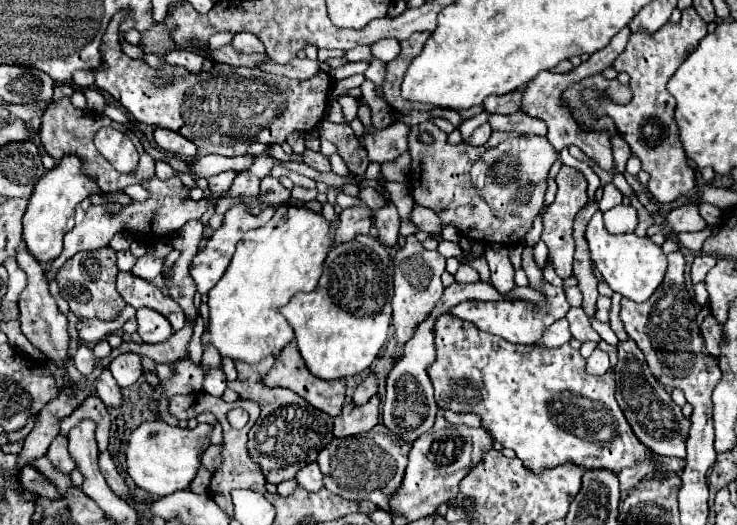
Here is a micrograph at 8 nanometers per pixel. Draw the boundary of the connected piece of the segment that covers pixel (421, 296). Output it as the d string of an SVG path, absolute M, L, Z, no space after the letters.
M408 236L406 246L396 250L392 264L394 264L394 300L392 300L394 314L392 314L392 324L394 324L394 332L396 332L396 350L394 350L394 364L396 364L396 360L402 356L404 344L412 338L414 328L430 316L436 302L442 298L444 286L442 286L440 276L444 272L446 258L440 256L438 252L424 250L416 236Z

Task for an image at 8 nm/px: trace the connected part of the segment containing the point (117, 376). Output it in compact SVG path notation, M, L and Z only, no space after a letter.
M120 354L112 364L110 364L110 372L114 376L114 380L118 382L120 388L132 386L140 376L142 376L142 362L138 354Z

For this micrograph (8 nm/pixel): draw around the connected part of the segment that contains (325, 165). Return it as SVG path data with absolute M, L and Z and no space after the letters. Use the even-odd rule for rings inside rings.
M304 150L304 162L314 168L314 170L320 170L320 172L330 172L330 162L326 156L322 156L320 152L312 152L312 150Z

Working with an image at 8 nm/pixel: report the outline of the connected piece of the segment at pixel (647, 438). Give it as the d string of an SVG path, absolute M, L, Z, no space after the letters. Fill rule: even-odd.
M620 340L618 342L618 364L616 364L616 400L632 426L634 434L642 444L660 456L670 458L686 458L686 436L690 430L690 420L684 418L682 408L676 406L670 394L658 384L652 376L650 368L646 366L642 352L638 350L634 340Z

